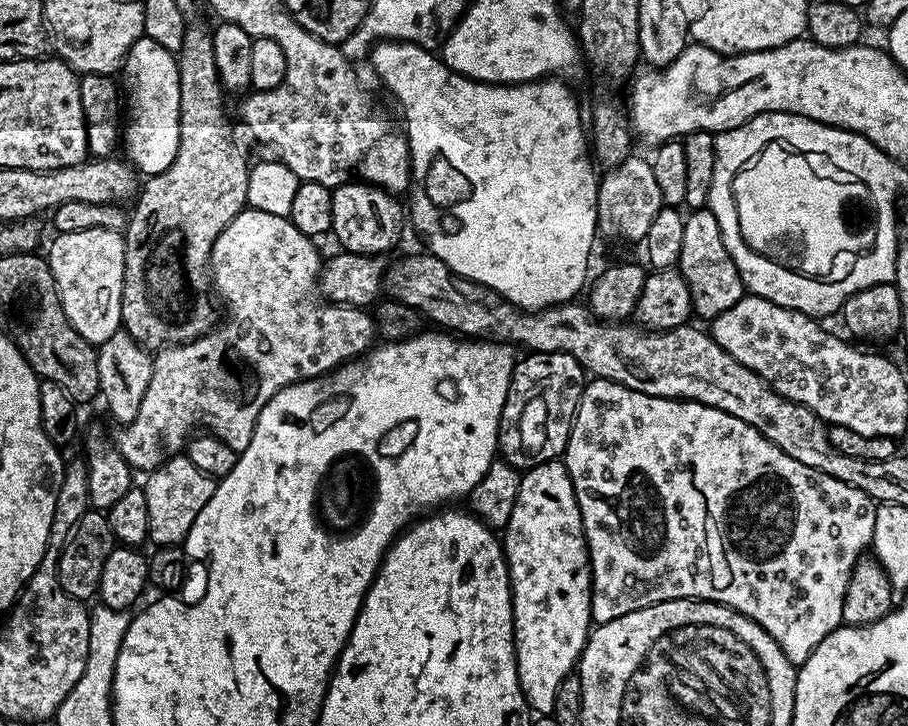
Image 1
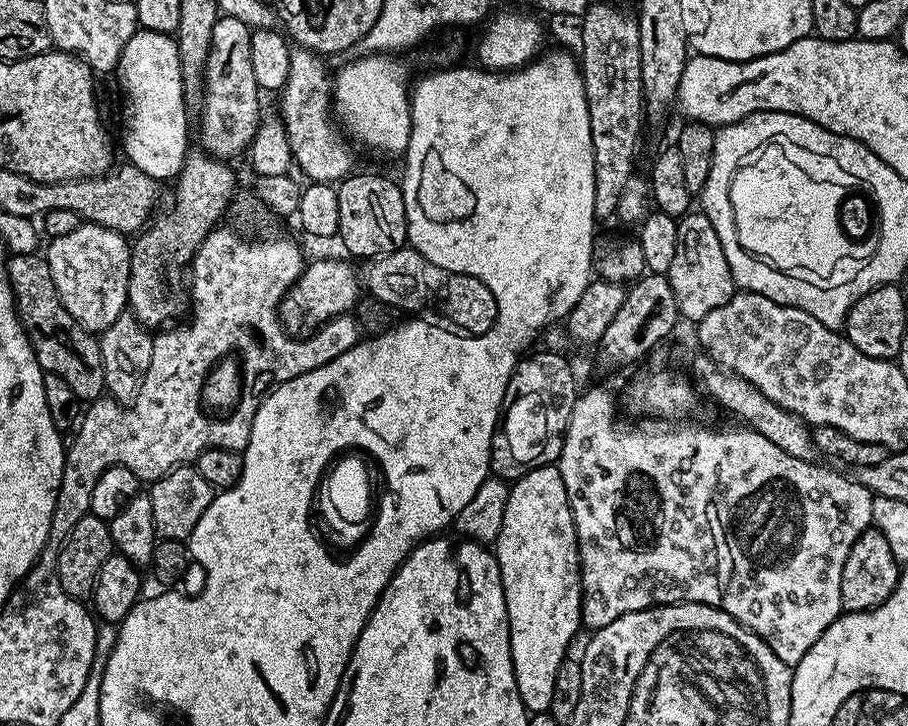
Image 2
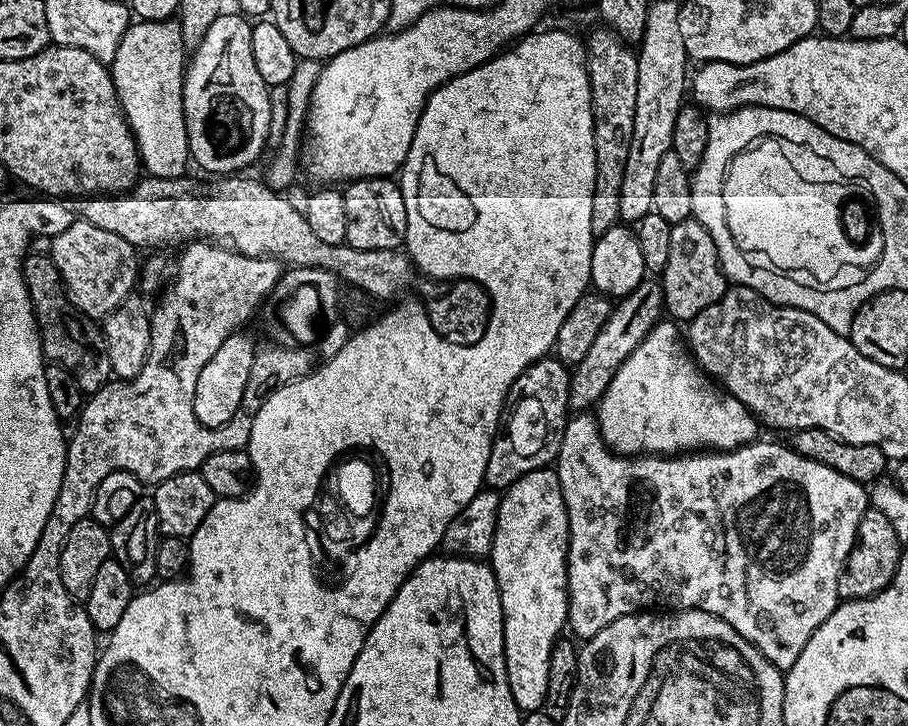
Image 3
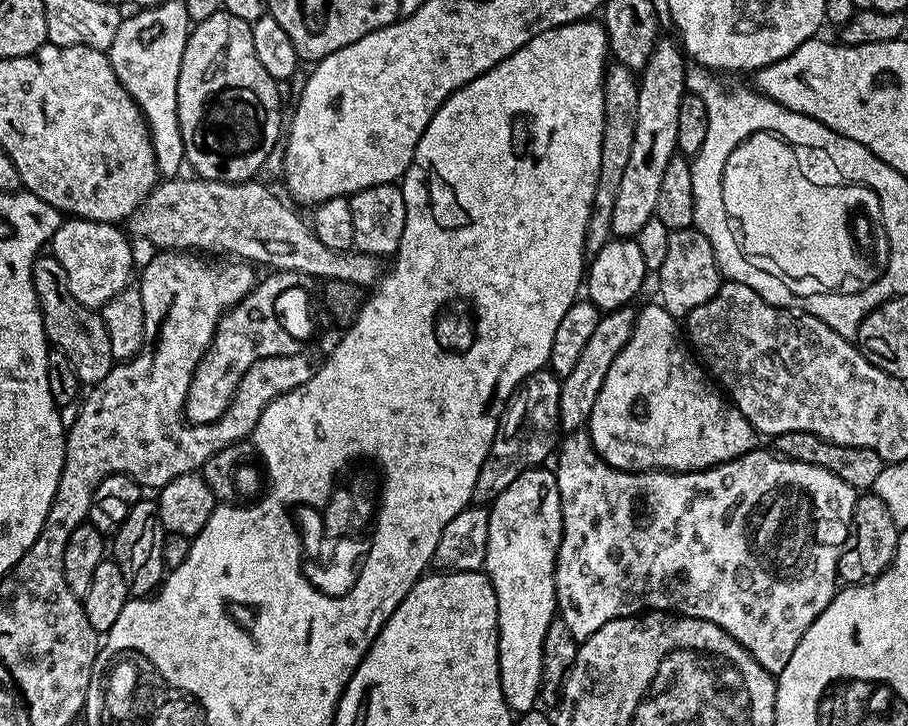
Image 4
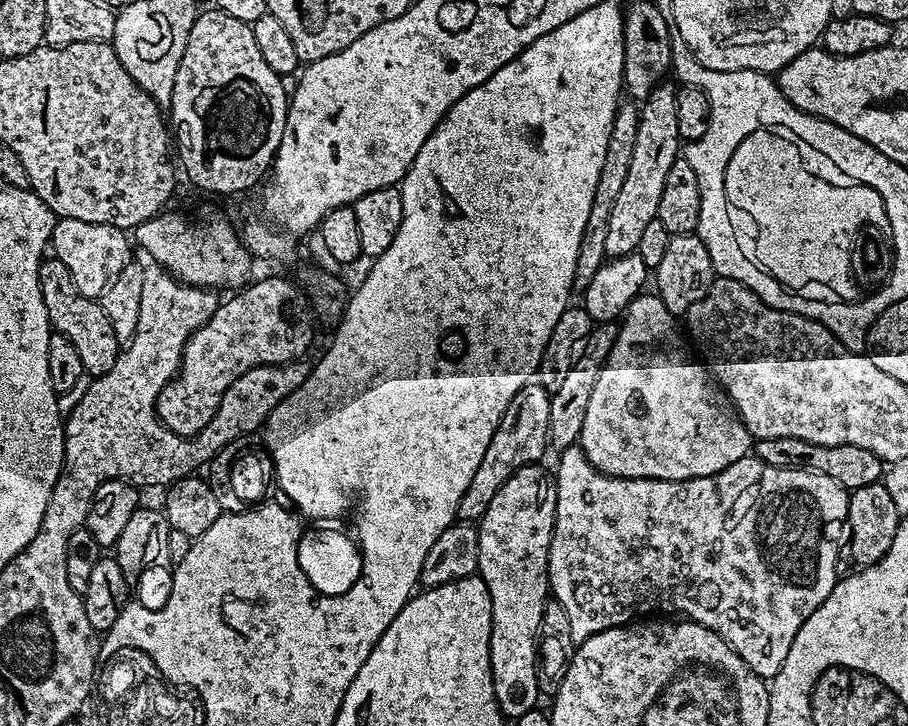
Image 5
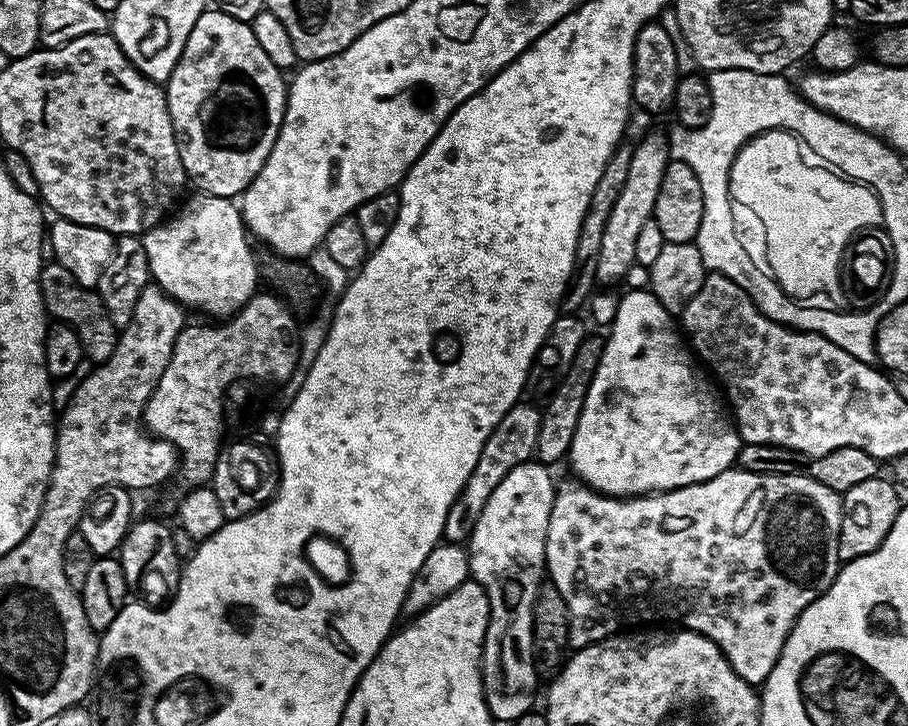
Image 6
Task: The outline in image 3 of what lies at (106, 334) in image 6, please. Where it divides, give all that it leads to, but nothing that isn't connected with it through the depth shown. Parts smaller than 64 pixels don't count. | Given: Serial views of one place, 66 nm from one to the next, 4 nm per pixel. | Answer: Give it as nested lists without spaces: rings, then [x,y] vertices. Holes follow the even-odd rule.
[[[51,255],[24,258],[24,282],[32,303],[32,313],[36,316],[36,329],[40,331],[40,345],[45,361],[60,364],[78,382],[80,391],[85,394],[97,392],[113,379],[110,354],[106,354],[106,342],[101,325],[91,316],[84,316],[68,300],[64,283],[56,269]]]

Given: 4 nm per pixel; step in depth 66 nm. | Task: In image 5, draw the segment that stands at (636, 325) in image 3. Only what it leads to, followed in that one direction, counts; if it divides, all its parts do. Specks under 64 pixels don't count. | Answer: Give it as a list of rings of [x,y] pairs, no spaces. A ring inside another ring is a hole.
[[[597,323],[578,349],[578,355],[573,359],[570,371],[562,386],[551,389],[550,392],[550,422],[548,423],[548,442],[557,453],[562,453],[573,447],[582,434],[582,422],[586,418],[586,406],[590,402],[590,394],[594,391],[594,382],[598,382],[598,374],[608,361],[610,350],[616,341],[618,331],[615,323]]]

